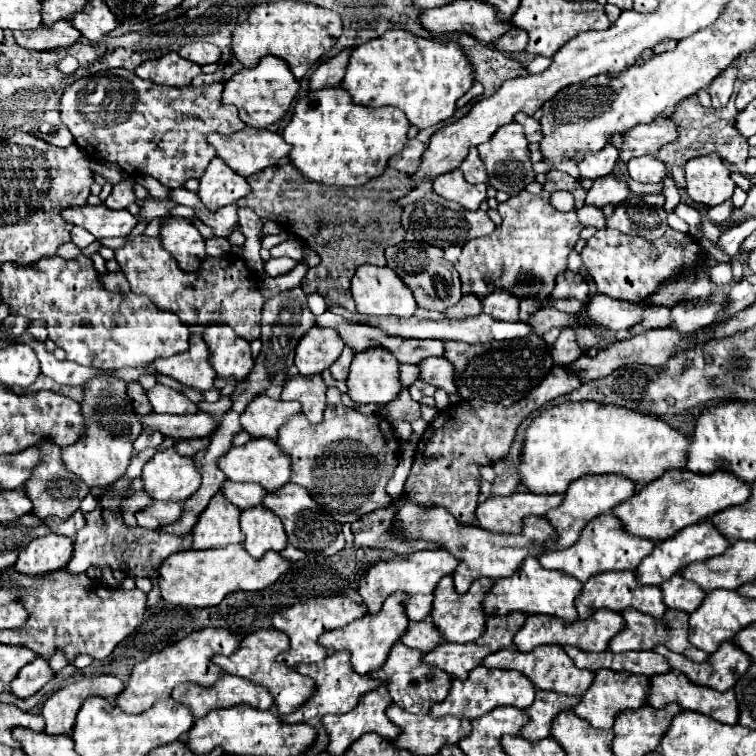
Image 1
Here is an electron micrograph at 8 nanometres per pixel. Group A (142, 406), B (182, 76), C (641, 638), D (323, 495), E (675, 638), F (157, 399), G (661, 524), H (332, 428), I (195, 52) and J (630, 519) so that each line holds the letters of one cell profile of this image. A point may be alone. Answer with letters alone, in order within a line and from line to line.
A
B
C E
D H
F
G J
I

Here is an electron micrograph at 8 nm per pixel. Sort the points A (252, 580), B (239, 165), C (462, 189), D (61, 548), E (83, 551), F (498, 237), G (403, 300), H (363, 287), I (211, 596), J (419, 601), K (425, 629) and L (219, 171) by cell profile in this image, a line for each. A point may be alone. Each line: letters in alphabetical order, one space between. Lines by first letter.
A I
B
C
D
E
F
G H
J
K
L

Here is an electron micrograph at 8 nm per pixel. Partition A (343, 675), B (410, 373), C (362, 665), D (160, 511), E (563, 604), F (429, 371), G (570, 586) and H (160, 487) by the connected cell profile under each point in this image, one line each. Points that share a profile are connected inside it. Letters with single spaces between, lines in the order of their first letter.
A
B
C
D
E G
F
H

